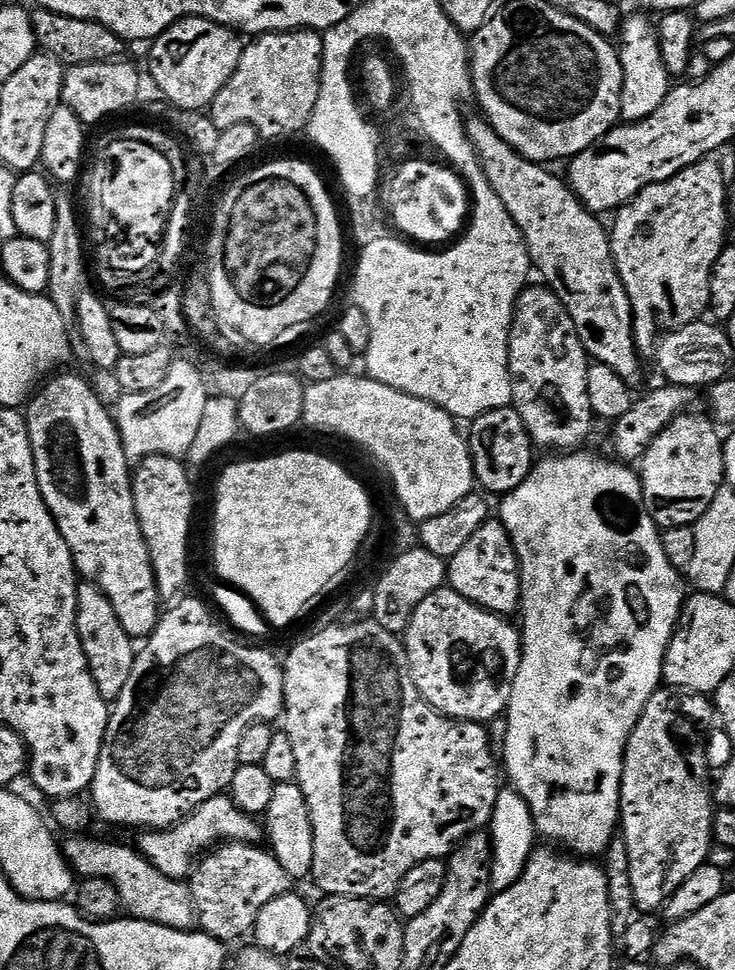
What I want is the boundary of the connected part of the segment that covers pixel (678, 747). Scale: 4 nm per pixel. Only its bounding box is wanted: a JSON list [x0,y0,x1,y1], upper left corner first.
[620,686,714,914]

